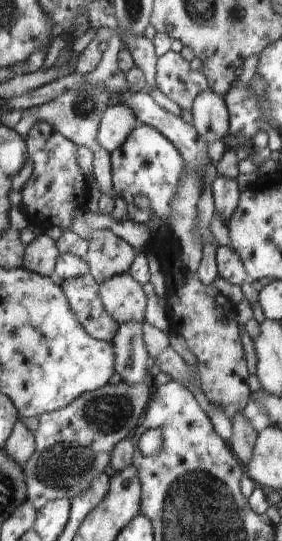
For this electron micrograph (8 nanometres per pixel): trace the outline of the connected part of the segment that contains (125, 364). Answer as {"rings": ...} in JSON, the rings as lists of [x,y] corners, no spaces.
{"rings":[[[133,322],[121,324],[113,339],[115,346],[114,373],[130,384],[151,379],[145,366],[149,355],[142,338],[142,325]]]}

